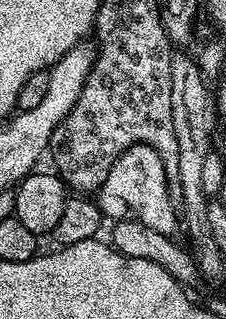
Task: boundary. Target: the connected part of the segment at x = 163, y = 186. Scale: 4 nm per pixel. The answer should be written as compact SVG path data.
M145 143L131 145L124 150L112 164L103 183L98 188L95 201L102 215L118 222L123 219L135 219L147 228L154 229L169 237L176 237L180 231L181 220L167 184L168 169L163 164L157 149Z

